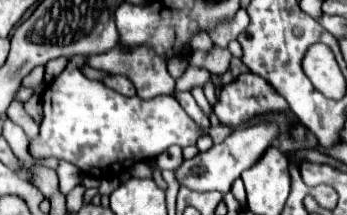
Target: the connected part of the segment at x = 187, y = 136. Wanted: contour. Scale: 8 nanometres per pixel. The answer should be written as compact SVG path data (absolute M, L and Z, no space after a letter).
M72 57L68 67L42 93L44 119L40 135L30 141L32 157L64 159L80 167L82 173L104 179L126 171L136 161L158 157L170 145L196 145L200 127L172 95L160 95L150 101L124 97L100 81L86 79L80 73L82 63L84 57Z

